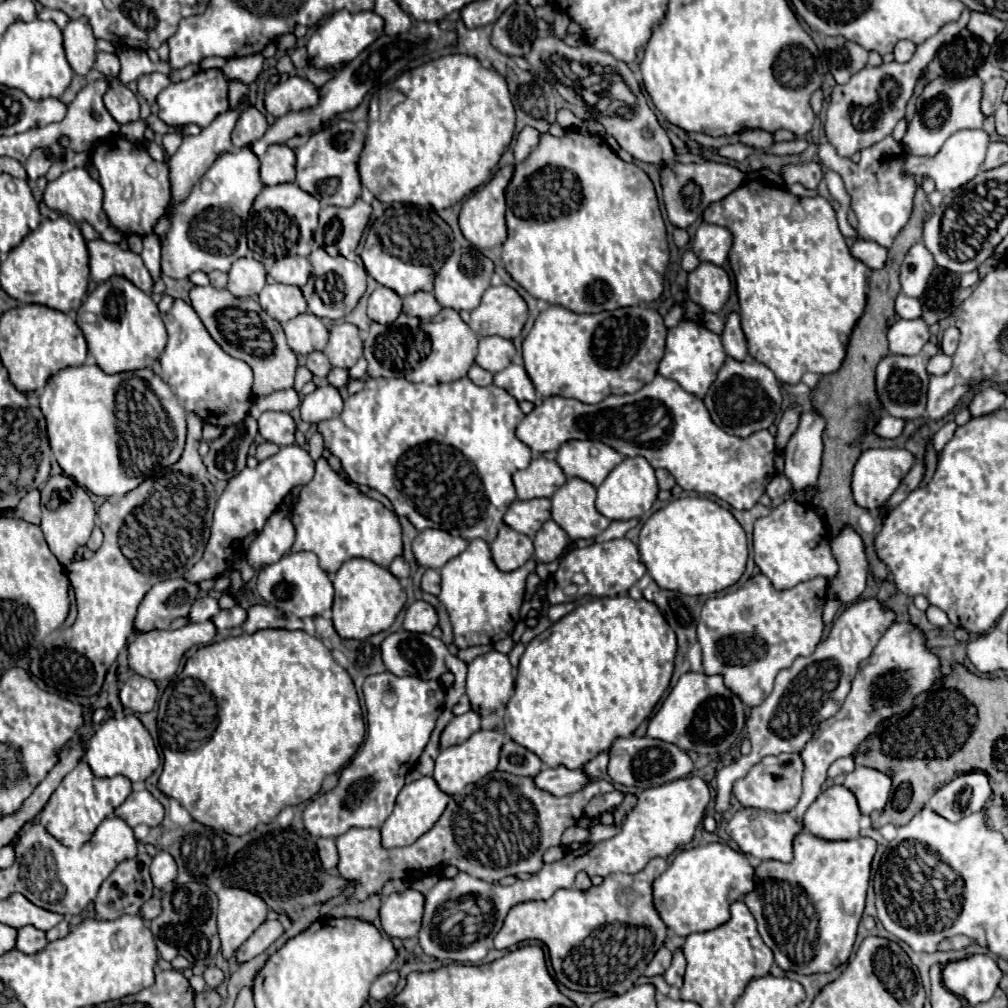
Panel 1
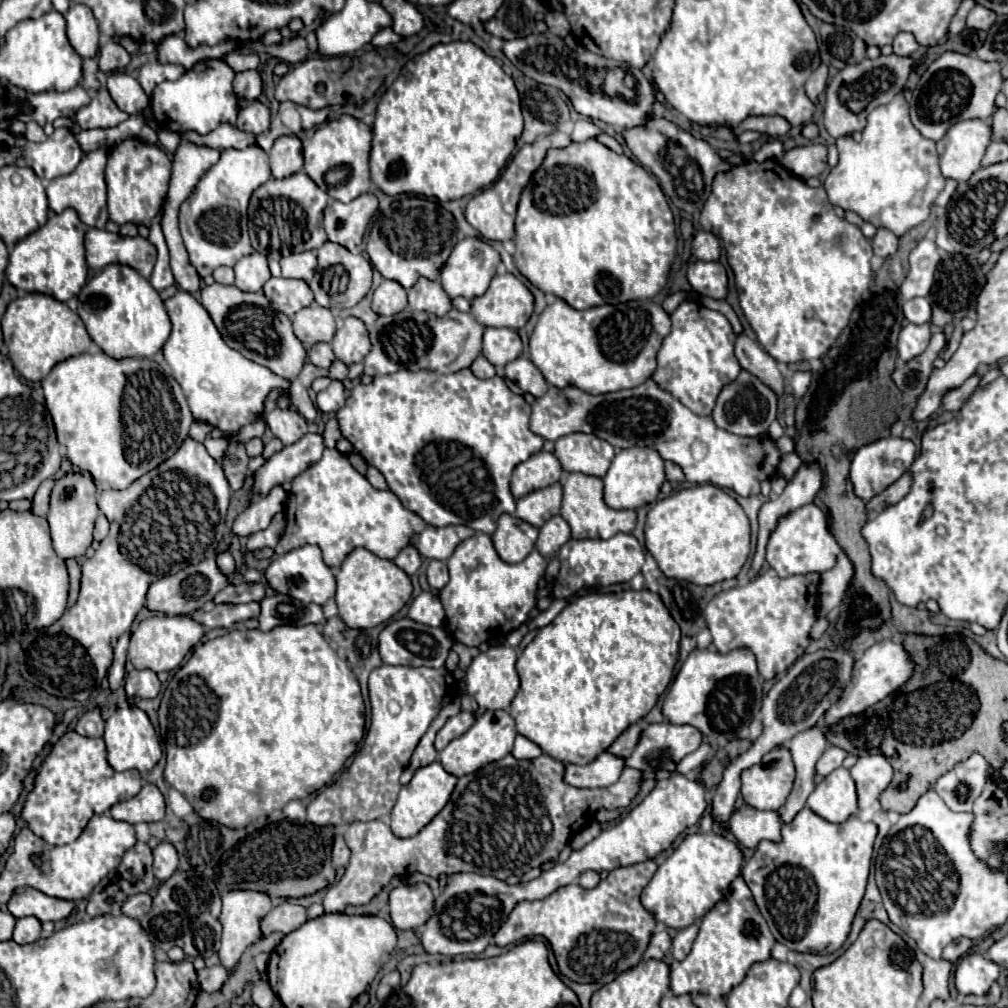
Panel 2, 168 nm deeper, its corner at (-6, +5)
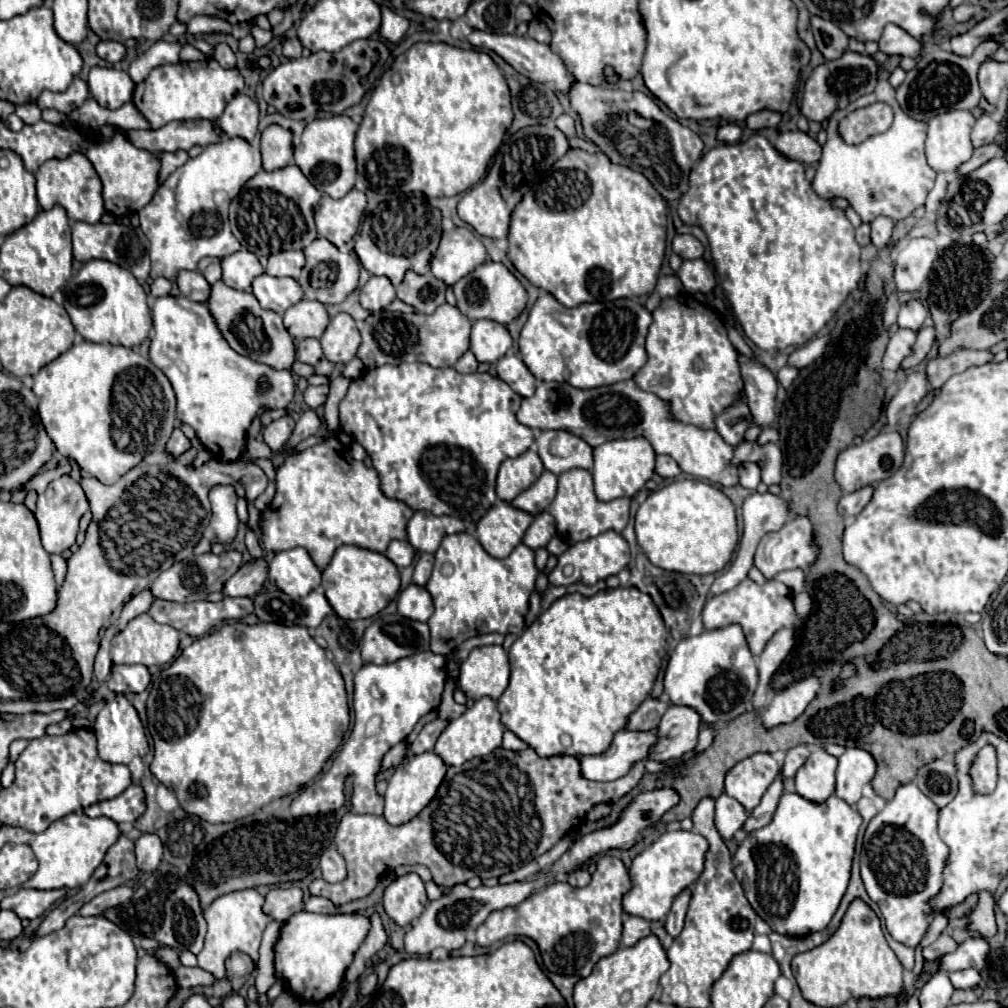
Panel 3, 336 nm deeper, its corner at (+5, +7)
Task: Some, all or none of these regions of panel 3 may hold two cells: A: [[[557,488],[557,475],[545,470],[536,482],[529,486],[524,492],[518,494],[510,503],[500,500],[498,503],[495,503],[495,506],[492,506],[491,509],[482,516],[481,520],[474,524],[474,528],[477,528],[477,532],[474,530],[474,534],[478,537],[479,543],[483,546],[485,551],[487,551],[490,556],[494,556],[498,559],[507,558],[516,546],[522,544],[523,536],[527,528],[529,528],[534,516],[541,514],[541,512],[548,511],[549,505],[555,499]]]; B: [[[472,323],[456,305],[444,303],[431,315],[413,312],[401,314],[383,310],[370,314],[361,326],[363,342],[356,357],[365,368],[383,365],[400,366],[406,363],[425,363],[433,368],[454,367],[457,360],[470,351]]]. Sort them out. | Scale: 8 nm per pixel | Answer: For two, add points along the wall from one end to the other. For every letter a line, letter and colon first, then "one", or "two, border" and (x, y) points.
A: two, border (510, 502), (521, 509), (533, 517)
B: one

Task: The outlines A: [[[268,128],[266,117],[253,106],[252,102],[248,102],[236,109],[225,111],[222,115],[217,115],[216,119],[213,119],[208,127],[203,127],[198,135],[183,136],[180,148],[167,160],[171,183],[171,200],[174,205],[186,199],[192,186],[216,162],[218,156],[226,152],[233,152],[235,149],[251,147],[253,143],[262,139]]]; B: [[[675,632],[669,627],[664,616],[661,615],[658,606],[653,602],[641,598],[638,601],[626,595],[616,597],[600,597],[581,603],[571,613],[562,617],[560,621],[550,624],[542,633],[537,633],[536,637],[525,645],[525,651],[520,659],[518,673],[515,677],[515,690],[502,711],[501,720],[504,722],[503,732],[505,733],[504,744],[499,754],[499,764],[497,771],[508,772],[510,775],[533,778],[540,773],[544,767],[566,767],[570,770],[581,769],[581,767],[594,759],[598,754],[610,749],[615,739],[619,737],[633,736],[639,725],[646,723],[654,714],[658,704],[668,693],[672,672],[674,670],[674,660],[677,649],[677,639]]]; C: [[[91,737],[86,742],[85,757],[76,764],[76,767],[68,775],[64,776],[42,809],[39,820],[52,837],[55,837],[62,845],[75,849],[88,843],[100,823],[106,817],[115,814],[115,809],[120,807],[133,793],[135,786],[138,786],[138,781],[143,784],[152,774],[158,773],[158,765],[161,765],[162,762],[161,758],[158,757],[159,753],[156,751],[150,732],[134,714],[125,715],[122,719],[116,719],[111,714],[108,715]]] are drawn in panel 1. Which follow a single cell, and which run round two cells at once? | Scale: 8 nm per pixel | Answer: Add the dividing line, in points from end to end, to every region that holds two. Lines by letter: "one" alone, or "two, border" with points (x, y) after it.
A: two, border (246, 104), (231, 130), (230, 141), (235, 148)
B: two, border (506, 735), (531, 750), (544, 766)
C: two, border (83, 760), (96, 776), (110, 777), (122, 775), (134, 786)

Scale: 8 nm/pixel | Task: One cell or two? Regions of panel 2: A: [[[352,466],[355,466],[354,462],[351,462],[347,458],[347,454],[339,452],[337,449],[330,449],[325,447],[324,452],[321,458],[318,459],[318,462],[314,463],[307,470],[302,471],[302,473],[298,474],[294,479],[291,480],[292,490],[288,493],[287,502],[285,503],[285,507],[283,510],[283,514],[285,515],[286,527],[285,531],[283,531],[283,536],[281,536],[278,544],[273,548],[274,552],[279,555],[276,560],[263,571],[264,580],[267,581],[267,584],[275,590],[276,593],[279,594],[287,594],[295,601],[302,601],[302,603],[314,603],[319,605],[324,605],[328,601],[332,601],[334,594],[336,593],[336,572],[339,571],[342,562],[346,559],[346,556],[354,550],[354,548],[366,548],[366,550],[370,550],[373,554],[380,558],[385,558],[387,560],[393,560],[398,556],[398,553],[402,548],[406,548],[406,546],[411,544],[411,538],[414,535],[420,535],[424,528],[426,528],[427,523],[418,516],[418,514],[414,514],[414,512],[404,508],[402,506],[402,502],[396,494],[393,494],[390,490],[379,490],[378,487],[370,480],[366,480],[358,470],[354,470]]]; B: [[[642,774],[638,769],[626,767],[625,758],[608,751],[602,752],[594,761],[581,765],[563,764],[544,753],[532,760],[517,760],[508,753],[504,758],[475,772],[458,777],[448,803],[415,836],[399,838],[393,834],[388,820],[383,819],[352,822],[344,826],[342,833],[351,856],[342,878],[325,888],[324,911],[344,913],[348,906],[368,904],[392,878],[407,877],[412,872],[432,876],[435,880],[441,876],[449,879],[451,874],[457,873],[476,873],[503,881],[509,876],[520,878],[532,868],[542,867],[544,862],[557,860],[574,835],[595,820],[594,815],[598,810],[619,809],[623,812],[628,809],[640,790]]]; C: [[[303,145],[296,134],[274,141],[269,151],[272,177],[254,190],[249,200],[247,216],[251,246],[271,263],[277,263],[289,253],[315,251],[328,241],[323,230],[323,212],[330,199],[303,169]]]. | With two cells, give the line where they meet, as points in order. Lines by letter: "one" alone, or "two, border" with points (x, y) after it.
A: two, border (279, 555), (307, 543), (314, 544), (321, 552), (323, 561), (335, 572)
B: two, border (565, 764), (562, 777), (575, 787), (610, 785), (619, 777), (625, 766)
C: two, border (302, 169), (285, 177), (272, 177)

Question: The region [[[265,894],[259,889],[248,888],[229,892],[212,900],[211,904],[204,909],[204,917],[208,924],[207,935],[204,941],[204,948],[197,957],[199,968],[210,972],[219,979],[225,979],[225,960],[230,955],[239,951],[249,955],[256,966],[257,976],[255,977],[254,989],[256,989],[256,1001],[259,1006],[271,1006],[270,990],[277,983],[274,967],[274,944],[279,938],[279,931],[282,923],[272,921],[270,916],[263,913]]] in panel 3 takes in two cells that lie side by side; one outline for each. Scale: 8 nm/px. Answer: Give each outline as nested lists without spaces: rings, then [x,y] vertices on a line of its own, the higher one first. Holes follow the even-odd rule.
[[[248,888],[223,894],[223,896],[211,901],[211,904],[204,909],[208,929],[204,948],[196,955],[199,968],[210,972],[216,980],[225,979],[225,960],[235,951],[249,955],[253,962],[257,963],[265,927],[272,921],[270,916],[263,913],[264,897],[265,894],[259,889]]]
[[[270,921],[265,927],[259,948],[259,958],[256,963],[254,989],[256,989],[256,1001],[259,1006],[271,1006],[270,990],[277,983],[274,967],[274,944],[279,938],[279,931],[282,923]]]

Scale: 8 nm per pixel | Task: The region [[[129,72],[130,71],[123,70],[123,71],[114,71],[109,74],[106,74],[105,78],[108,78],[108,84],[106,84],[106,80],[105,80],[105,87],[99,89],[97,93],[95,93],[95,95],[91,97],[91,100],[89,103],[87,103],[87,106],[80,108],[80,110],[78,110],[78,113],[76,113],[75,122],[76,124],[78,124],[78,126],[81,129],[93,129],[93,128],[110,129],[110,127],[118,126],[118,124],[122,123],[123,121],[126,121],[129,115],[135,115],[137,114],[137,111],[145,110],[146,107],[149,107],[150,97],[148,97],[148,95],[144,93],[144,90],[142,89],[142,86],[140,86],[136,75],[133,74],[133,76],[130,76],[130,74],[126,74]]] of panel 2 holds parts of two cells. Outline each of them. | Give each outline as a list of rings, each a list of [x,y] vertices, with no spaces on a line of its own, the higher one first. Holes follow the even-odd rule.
[[[114,71],[106,74],[105,88],[116,106],[128,115],[135,115],[137,111],[145,110],[150,105],[150,97],[144,93],[136,75],[130,76],[130,71]]]
[[[103,87],[91,97],[87,106],[78,110],[75,122],[81,129],[110,129],[126,121],[128,117],[127,112],[123,112],[116,106],[108,89]]]

